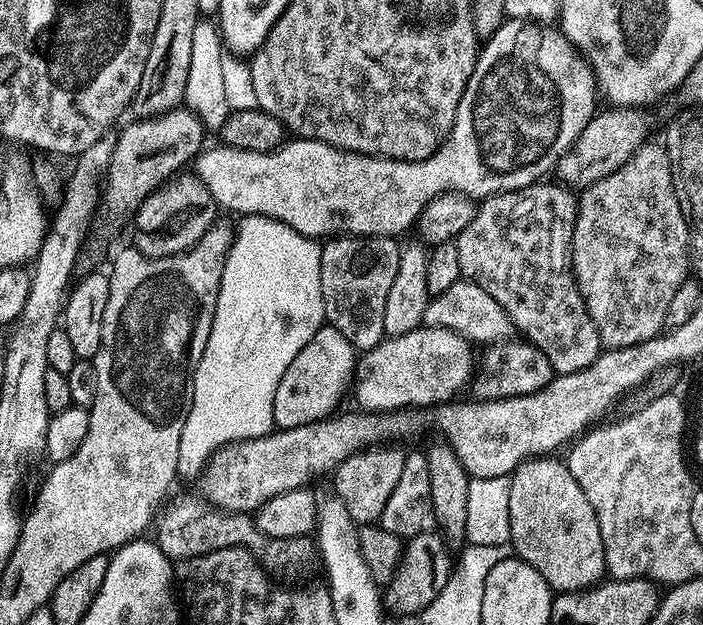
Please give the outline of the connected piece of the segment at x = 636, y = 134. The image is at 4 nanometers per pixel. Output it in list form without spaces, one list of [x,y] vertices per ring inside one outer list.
[[[616,106],[610,112],[599,111],[587,126],[578,134],[578,138],[557,159],[554,169],[557,176],[567,187],[583,190],[594,182],[614,174],[645,143],[648,132],[640,121],[641,113],[626,106]]]

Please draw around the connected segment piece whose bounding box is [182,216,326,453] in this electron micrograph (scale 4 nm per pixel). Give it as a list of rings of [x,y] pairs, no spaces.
[[[245,216],[239,221],[240,229],[235,230],[228,247],[228,256],[224,259],[224,269],[220,278],[220,289],[216,298],[216,309],[210,326],[210,336],[206,342],[206,350],[202,350],[202,358],[196,364],[196,371],[192,375],[190,398],[230,398],[230,418],[222,422],[220,430],[194,430],[192,424],[182,426],[182,436],[188,436],[188,448],[196,448],[196,452],[208,452],[213,448],[217,453],[228,445],[235,445],[243,440],[253,440],[259,436],[267,436],[273,431],[272,415],[274,414],[274,390],[278,390],[280,374],[286,370],[294,358],[298,358],[298,350],[314,338],[318,329],[325,327],[324,307],[322,306],[322,282],[320,281],[320,250],[321,245],[313,237],[304,236],[298,230],[294,230],[283,220],[275,220],[269,216]]]

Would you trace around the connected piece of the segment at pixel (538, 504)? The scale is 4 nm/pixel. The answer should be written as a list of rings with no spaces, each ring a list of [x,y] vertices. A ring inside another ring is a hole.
[[[551,455],[533,456],[522,461],[510,477],[510,534],[511,545],[515,555],[524,560],[542,578],[548,587],[557,593],[583,592],[585,588],[601,583],[605,575],[604,547],[602,534],[598,530],[598,518],[594,514],[594,506],[582,494],[582,486],[574,482],[574,474],[570,474],[567,463],[563,459],[552,460]]]

